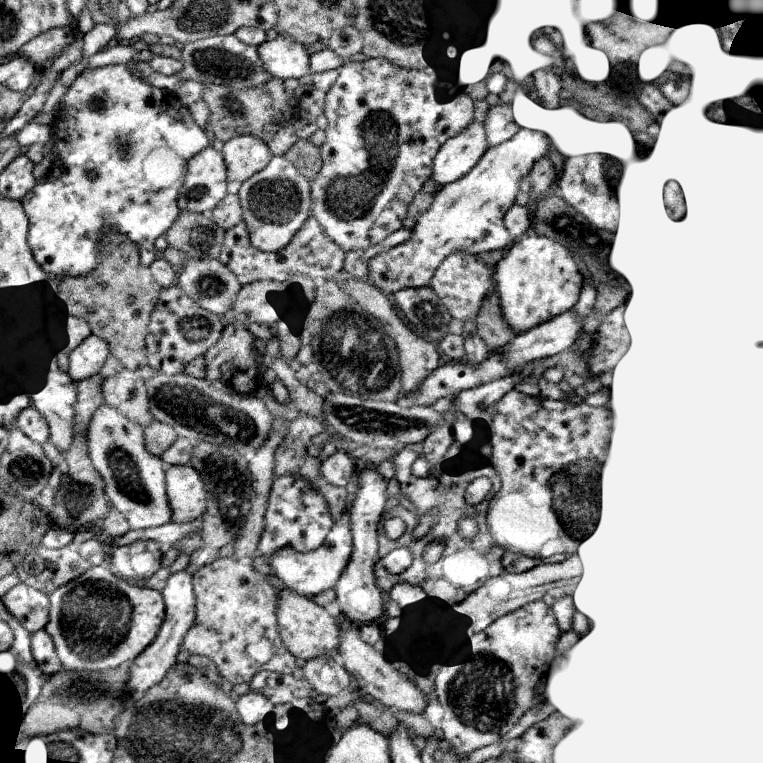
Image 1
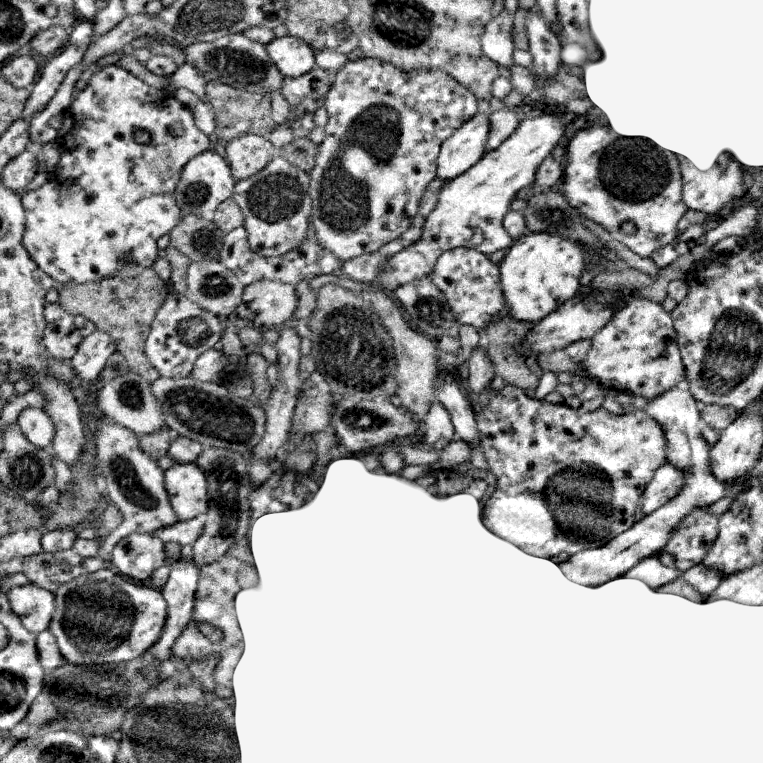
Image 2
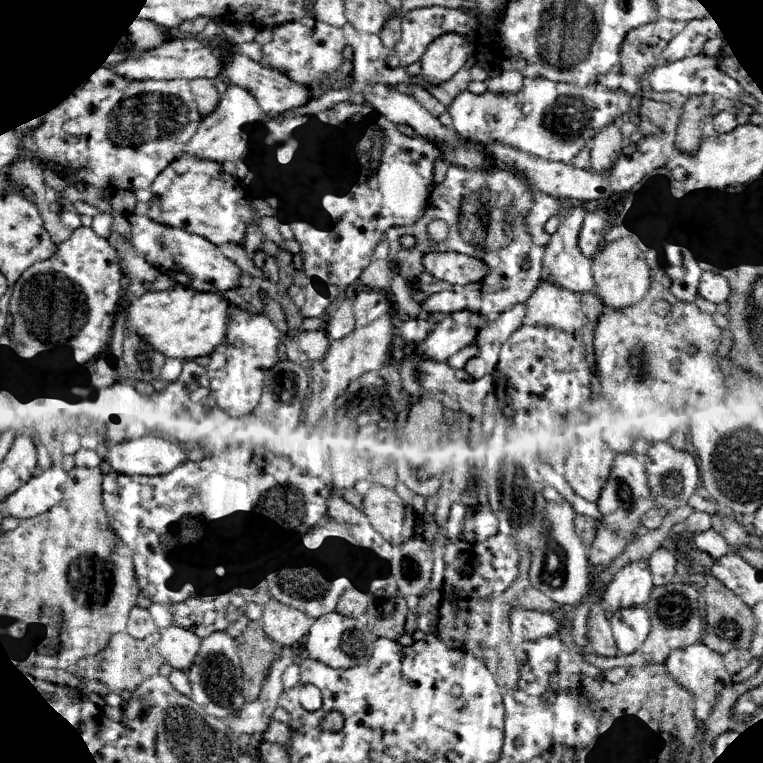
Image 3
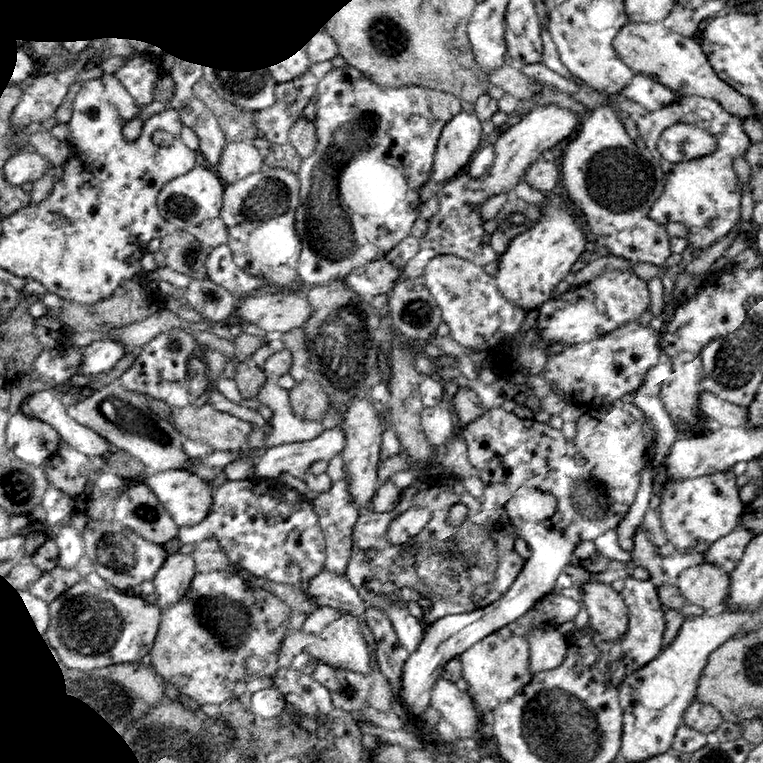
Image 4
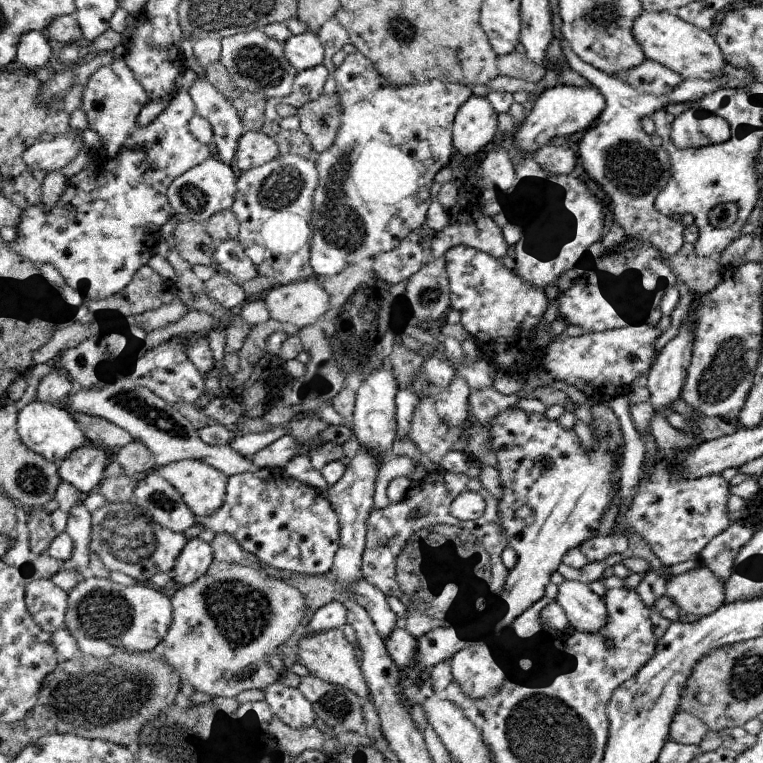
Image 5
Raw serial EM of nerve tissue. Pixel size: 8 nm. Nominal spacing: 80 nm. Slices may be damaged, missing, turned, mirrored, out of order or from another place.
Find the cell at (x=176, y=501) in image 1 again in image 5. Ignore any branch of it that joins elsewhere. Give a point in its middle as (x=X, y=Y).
(x=204, y=488)

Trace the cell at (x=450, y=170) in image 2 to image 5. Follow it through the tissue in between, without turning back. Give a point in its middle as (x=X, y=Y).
(x=475, y=128)

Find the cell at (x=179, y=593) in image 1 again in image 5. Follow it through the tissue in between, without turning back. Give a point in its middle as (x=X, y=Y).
(x=192, y=564)

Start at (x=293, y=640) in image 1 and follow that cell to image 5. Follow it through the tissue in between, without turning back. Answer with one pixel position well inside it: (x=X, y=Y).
(x=326, y=654)

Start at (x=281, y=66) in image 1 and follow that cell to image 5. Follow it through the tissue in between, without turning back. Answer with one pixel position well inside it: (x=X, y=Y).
(x=304, y=52)

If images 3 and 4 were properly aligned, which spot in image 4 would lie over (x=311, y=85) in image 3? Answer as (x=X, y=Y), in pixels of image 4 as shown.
(x=669, y=499)

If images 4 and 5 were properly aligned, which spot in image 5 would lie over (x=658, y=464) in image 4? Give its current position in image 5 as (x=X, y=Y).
(x=645, y=474)

